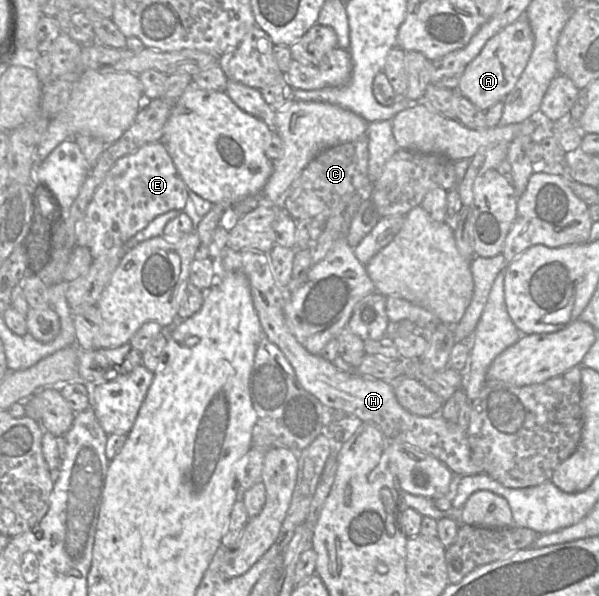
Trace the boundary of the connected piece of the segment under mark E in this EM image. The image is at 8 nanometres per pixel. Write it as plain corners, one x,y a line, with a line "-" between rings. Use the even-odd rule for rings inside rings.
161,142
145,144
137,151
118,159
108,171
94,192
83,218
76,224
76,244
87,247
93,259
100,257
112,248
124,245
157,216
170,210
182,211
188,197
189,190
164,145

